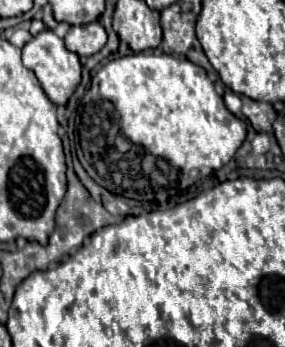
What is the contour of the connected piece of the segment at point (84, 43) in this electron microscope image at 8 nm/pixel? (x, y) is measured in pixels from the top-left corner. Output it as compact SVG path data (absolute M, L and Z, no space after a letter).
M98 21L88 23L88 25L74 25L74 27L70 27L64 41L70 51L74 51L82 57L90 57L104 47L106 31Z

